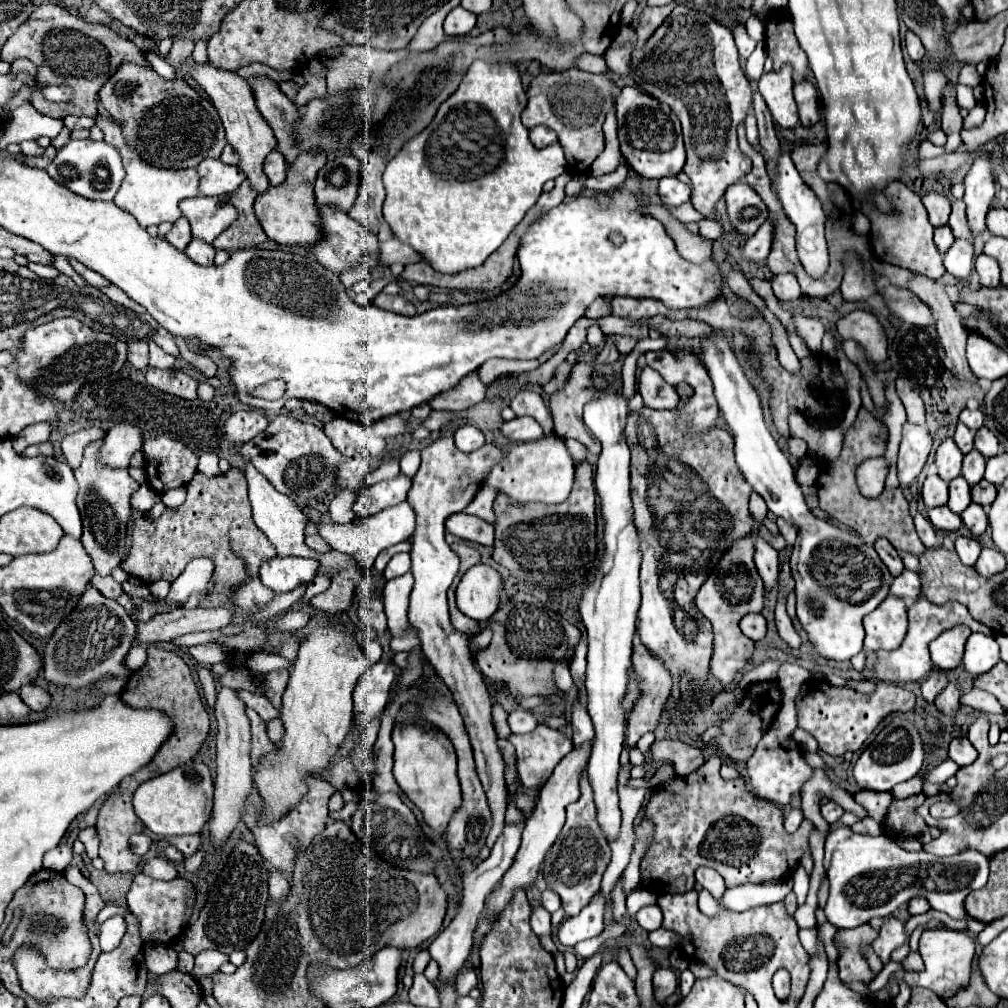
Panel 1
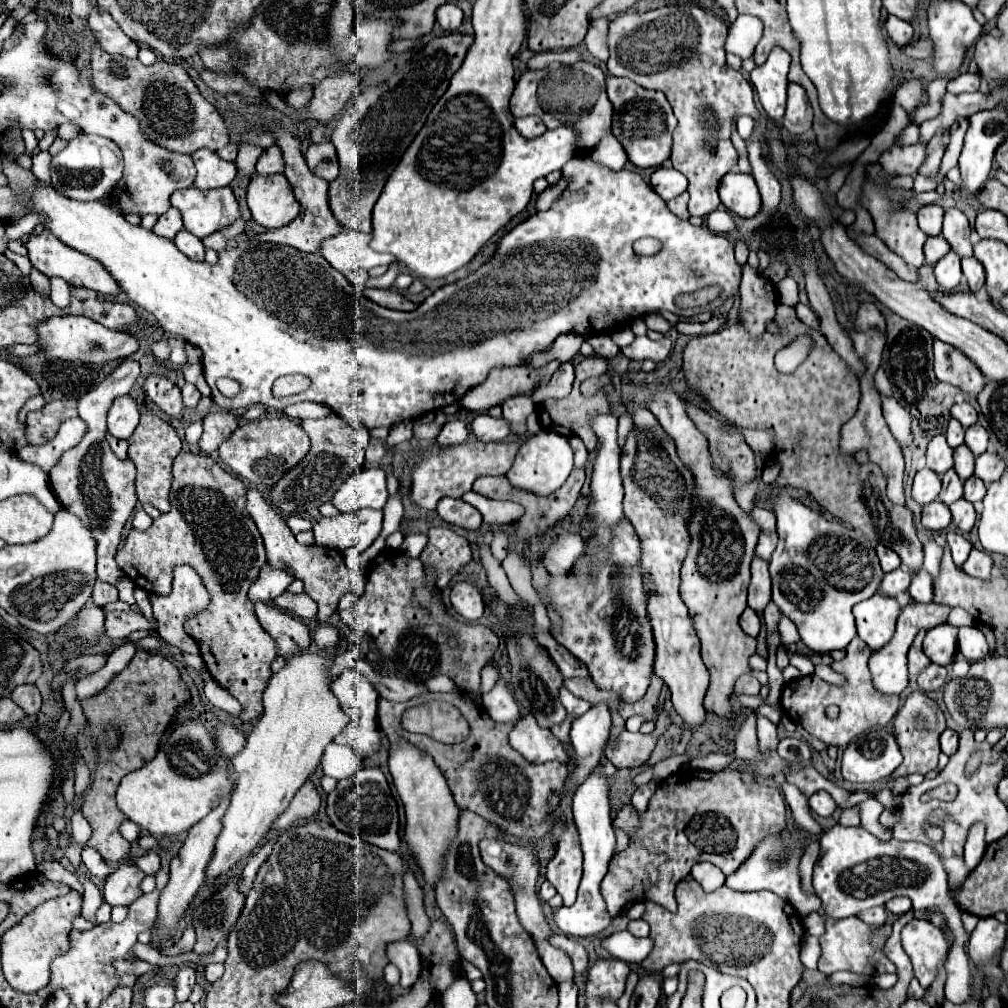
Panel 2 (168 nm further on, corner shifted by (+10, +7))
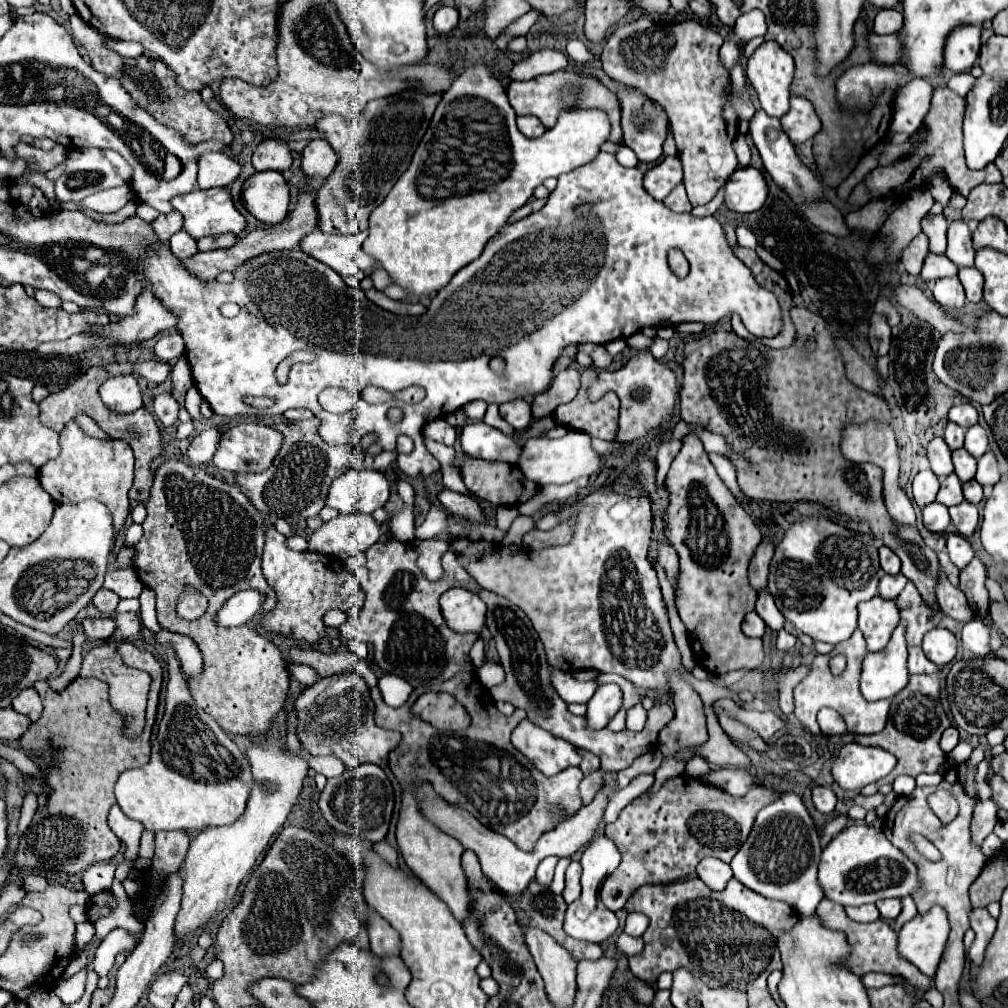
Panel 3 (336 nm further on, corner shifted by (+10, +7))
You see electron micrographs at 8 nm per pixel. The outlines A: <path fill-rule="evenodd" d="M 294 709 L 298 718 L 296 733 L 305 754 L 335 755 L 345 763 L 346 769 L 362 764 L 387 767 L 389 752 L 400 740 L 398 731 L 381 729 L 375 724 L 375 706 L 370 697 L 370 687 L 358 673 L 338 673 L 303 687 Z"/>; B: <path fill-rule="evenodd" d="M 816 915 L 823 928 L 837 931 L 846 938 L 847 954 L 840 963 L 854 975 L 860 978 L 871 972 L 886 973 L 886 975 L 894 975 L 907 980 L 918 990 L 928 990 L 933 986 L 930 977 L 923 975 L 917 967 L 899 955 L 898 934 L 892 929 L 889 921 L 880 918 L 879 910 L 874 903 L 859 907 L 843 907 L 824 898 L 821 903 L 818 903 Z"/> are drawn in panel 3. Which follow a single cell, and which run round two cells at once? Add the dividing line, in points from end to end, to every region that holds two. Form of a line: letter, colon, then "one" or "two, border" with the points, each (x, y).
A: one
B: two, border (844, 907), (844, 911), (853, 920), (872, 921), (879, 918)

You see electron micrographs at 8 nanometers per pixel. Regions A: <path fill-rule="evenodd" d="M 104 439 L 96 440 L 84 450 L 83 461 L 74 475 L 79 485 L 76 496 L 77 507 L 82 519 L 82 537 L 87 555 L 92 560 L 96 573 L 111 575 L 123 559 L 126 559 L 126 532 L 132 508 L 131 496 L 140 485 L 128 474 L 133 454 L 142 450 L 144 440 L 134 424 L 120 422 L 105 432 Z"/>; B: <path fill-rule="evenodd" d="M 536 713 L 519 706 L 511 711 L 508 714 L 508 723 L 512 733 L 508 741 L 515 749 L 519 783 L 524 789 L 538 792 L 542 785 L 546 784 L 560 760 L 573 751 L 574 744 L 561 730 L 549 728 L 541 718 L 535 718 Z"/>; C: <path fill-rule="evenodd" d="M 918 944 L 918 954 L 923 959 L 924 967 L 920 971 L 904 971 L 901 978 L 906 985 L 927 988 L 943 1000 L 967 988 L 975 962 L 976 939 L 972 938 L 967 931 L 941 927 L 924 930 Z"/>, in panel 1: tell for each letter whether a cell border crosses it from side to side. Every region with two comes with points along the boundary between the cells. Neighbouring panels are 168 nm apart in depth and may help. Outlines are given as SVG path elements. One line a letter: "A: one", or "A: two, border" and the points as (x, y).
A: two, border (102, 439), (97, 450), (96, 460), (113, 469), (127, 468)
B: two, border (542, 721), (531, 731), (512, 733)
C: one

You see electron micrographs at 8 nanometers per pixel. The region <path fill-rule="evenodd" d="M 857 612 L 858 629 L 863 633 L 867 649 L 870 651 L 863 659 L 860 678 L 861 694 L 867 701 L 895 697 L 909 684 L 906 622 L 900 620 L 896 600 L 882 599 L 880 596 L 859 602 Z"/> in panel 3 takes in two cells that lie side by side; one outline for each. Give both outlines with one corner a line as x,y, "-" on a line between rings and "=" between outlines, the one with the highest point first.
880,596
863,600
857,604
858,629
865,637
870,652
882,651
889,643
893,630
900,623
900,612
896,600
=
900,620
887,646
863,659
860,690
867,701
895,697
909,684
906,633
906,622

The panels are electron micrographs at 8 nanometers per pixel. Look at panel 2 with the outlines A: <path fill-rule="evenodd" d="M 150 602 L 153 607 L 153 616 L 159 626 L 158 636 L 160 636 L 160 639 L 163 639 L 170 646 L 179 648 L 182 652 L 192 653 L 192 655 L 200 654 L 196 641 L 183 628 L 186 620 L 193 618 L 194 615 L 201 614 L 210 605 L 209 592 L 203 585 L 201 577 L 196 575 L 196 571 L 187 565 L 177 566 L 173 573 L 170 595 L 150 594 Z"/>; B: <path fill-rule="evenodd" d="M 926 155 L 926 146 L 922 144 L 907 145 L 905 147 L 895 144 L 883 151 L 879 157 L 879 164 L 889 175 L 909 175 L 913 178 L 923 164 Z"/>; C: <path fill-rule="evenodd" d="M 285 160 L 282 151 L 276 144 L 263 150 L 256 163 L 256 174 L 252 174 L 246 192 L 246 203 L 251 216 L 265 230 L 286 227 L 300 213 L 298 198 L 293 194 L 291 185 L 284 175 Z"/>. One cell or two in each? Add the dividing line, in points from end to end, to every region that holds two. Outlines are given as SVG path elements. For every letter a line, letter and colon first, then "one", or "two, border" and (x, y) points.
A: one
B: one
C: two, border (256, 174), (270, 174), (283, 174)

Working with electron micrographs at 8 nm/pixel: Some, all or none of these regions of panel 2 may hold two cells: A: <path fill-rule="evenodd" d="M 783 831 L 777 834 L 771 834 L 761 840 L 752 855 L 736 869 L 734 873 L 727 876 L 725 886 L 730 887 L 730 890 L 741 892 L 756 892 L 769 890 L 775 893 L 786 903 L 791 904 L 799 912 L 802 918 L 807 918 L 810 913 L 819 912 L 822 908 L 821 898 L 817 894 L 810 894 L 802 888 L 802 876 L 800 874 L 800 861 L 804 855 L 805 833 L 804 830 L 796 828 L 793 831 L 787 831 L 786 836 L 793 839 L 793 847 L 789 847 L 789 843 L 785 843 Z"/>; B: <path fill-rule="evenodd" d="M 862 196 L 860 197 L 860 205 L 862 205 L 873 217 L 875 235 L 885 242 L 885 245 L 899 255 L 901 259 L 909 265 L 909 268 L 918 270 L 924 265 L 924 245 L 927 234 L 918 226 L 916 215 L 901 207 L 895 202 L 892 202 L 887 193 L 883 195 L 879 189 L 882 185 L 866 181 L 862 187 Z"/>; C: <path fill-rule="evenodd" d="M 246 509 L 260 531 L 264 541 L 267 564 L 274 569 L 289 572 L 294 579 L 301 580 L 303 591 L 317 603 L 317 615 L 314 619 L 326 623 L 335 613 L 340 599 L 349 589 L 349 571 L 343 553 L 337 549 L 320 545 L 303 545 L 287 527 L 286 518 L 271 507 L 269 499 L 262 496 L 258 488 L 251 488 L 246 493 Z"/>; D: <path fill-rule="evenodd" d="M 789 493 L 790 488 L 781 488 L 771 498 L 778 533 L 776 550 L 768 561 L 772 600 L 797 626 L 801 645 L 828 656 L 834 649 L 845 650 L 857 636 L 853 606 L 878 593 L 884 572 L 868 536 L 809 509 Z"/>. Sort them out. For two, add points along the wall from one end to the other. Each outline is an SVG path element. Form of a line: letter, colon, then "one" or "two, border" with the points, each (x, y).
A: one
B: one
C: one
D: one

